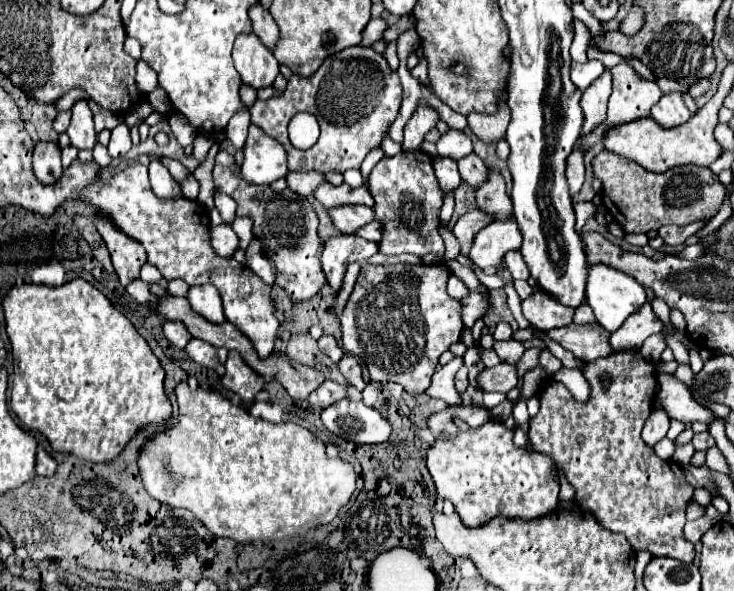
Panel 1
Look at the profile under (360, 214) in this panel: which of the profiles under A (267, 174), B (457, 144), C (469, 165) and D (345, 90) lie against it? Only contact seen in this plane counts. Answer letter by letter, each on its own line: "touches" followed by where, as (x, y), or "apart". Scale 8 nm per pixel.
A: apart
B: apart
C: apart
D: apart

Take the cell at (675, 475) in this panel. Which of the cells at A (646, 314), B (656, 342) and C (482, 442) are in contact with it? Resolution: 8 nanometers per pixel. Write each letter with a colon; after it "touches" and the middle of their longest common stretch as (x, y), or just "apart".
A: touches (626, 349)
B: touches (644, 357)
C: touches (546, 453)

